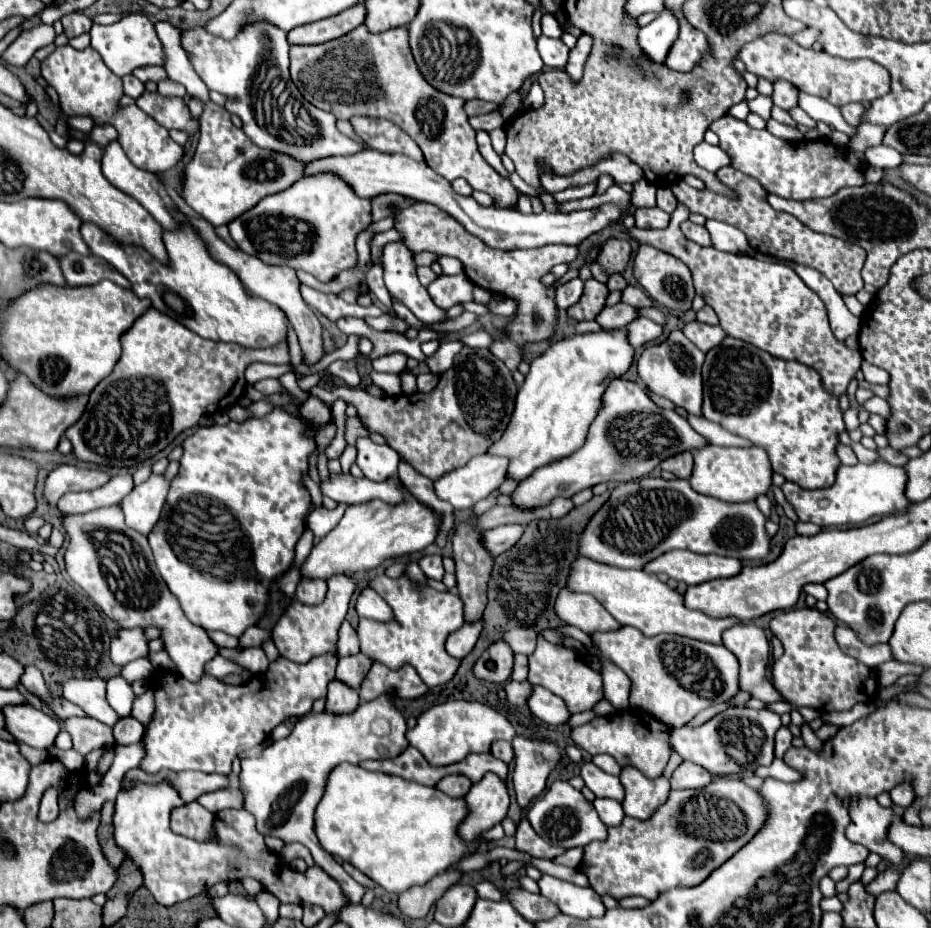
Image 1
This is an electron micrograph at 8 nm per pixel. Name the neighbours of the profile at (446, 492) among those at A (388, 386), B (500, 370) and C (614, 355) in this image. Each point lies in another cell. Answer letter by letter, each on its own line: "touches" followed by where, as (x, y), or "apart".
A: apart
B: touches (460, 466)
C: touches (505, 456)

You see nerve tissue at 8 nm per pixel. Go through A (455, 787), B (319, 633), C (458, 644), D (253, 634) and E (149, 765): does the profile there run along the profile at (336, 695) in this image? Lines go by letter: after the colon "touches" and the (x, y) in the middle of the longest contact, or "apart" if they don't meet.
A: apart
B: apart
C: apart
D: apart
E: touches (327, 686)

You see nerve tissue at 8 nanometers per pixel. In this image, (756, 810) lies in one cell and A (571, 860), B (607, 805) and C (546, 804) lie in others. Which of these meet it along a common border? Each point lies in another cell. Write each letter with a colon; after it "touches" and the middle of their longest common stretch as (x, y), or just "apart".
A: touches (582, 857)
B: touches (618, 824)
C: touches (597, 839)

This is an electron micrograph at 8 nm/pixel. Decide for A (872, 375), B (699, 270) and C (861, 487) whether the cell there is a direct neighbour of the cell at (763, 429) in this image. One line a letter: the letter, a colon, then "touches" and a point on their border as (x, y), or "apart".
A: apart
B: touches (787, 359)
C: touches (816, 488)

